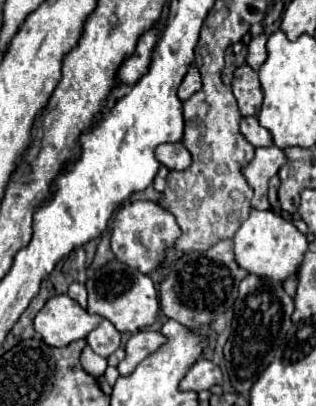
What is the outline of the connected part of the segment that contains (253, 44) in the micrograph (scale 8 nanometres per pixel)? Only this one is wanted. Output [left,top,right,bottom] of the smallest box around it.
[247,34,267,70]

